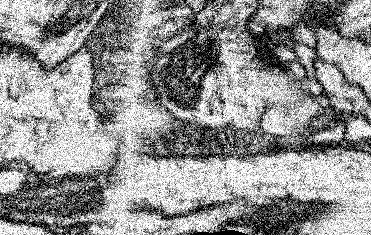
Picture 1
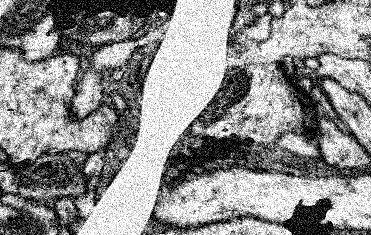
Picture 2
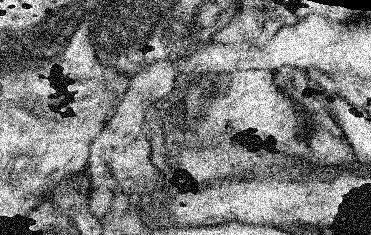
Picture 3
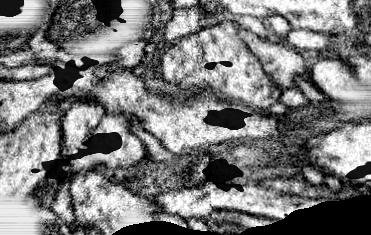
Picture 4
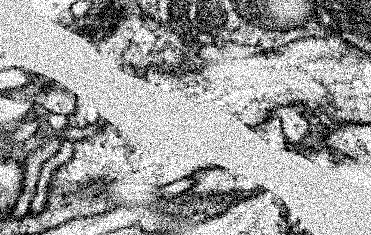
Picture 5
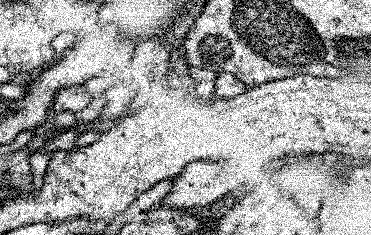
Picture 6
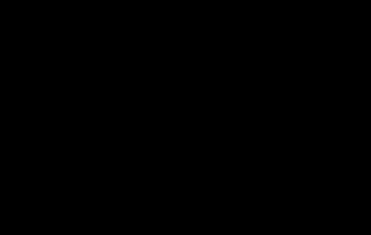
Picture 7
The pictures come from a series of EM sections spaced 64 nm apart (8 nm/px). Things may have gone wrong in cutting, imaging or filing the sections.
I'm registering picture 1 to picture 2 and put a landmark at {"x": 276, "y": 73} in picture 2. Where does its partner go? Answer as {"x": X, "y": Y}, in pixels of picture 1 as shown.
{"x": 255, "y": 49}

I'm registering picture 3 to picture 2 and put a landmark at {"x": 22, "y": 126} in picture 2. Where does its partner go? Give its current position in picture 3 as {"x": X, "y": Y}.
{"x": 55, "y": 131}

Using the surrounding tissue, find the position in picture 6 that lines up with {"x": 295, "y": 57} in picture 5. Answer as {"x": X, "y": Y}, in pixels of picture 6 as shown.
{"x": 295, "y": 92}

